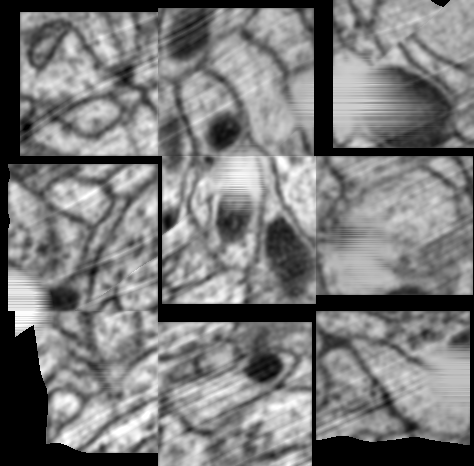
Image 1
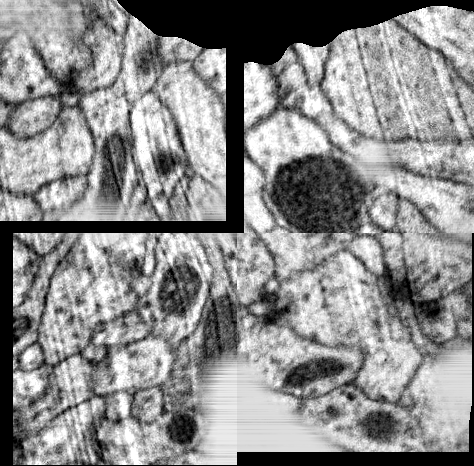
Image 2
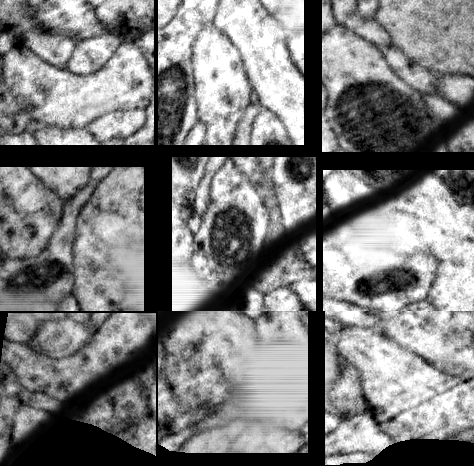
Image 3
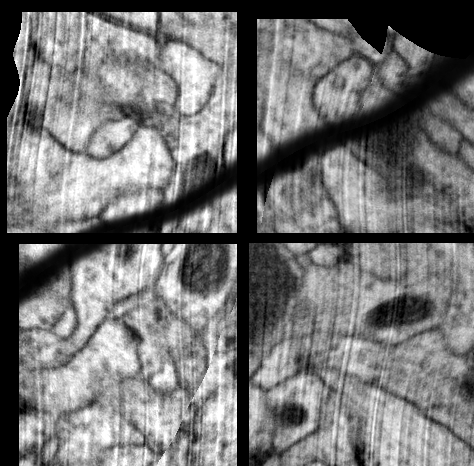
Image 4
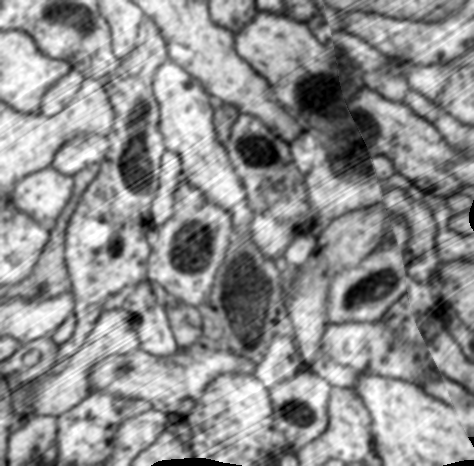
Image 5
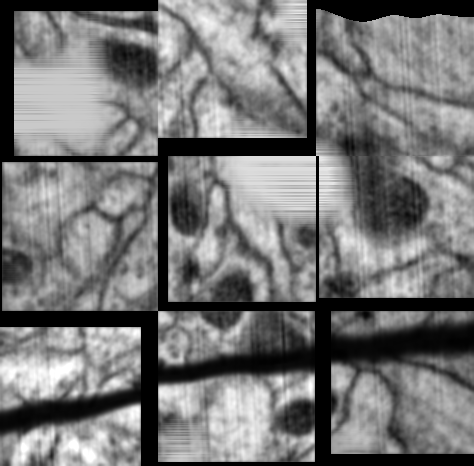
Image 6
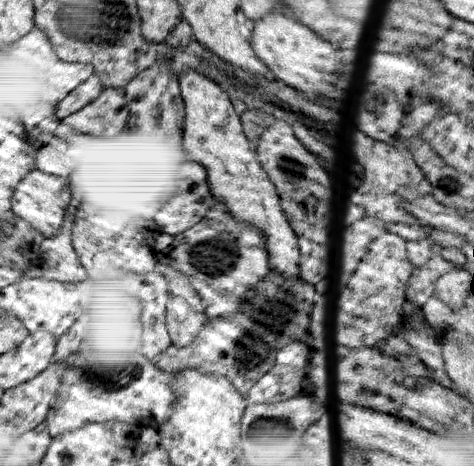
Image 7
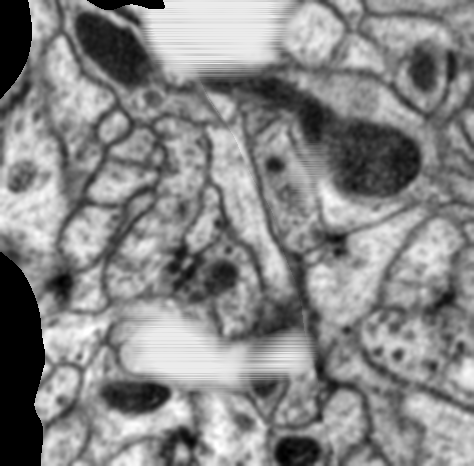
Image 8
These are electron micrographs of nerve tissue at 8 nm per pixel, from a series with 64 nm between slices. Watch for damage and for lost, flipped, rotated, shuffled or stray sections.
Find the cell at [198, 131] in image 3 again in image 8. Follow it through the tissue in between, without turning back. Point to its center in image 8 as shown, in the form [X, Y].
[209, 226]

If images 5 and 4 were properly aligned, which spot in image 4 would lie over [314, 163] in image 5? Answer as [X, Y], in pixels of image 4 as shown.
[343, 180]

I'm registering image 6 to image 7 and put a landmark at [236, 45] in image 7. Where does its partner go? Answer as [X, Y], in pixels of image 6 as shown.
[253, 64]

